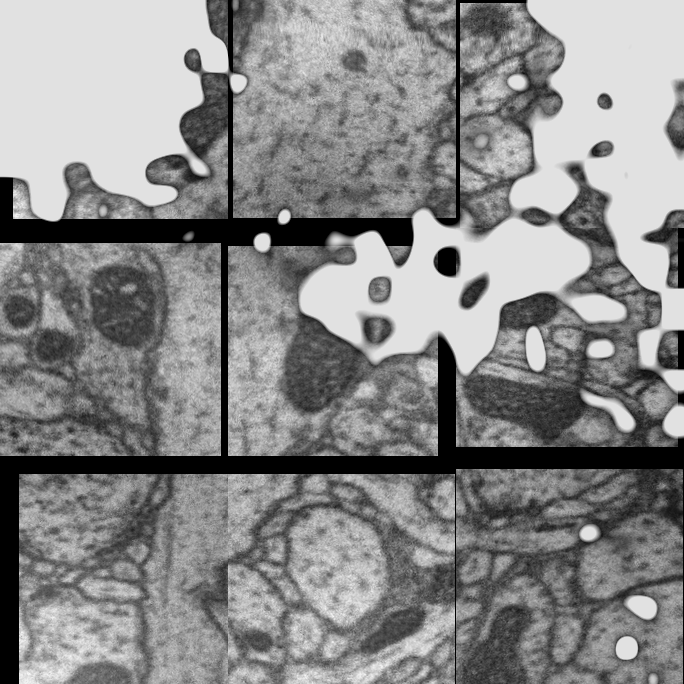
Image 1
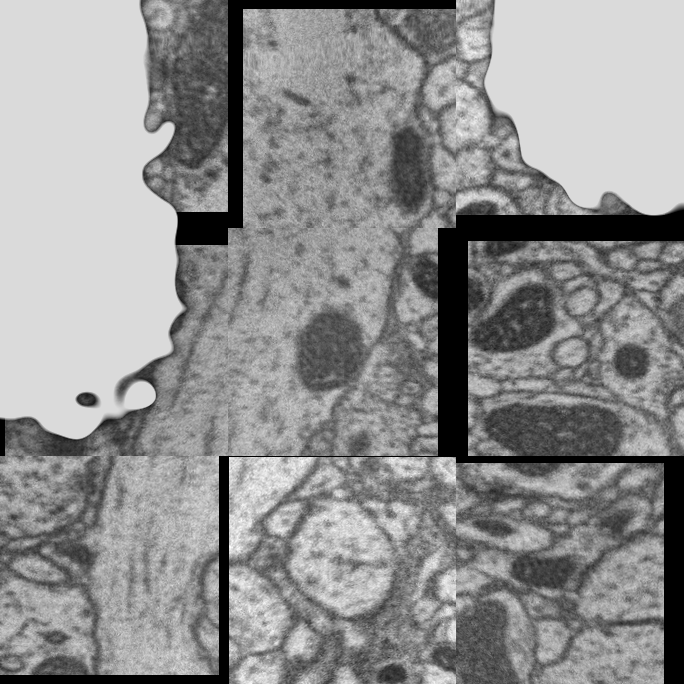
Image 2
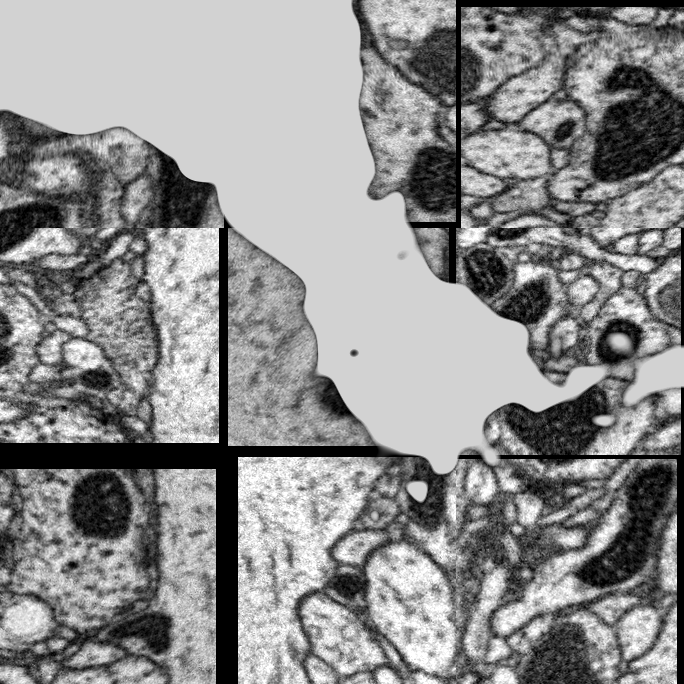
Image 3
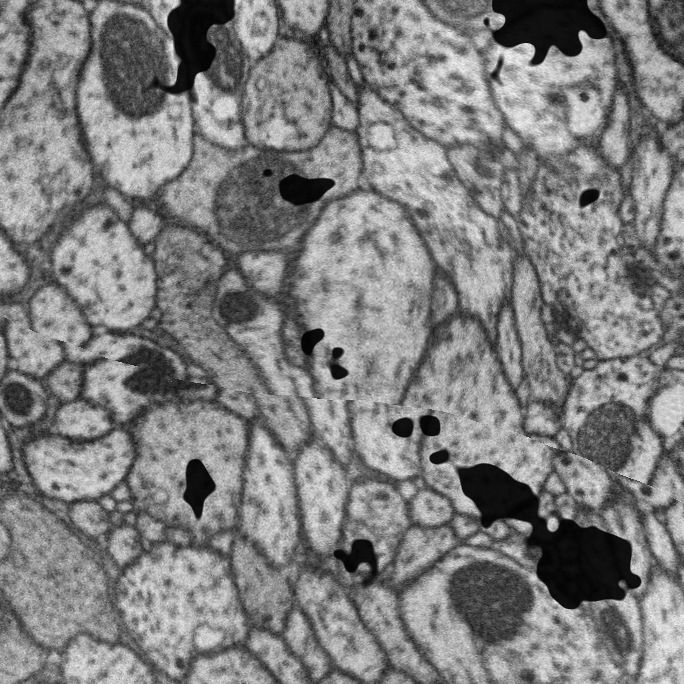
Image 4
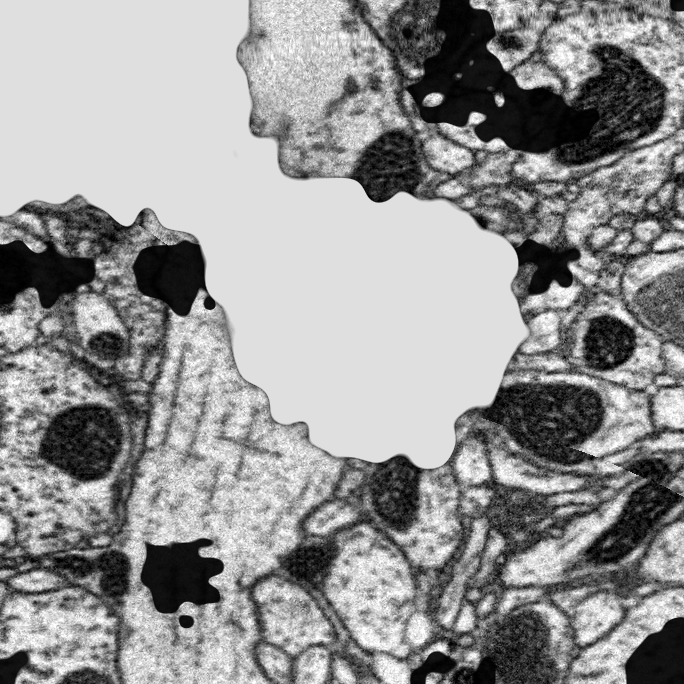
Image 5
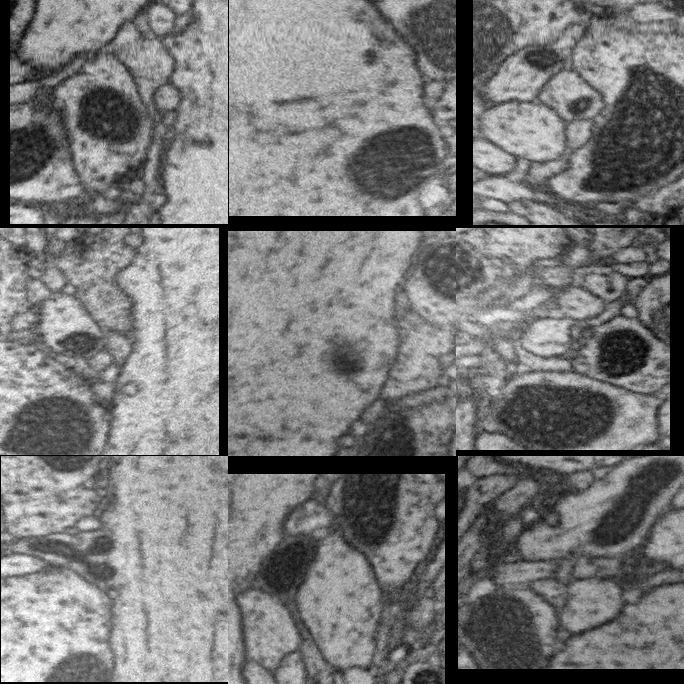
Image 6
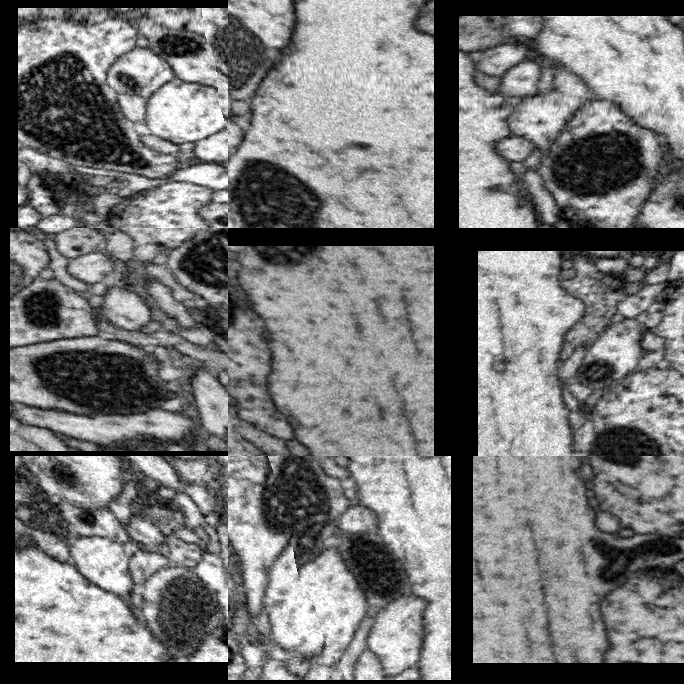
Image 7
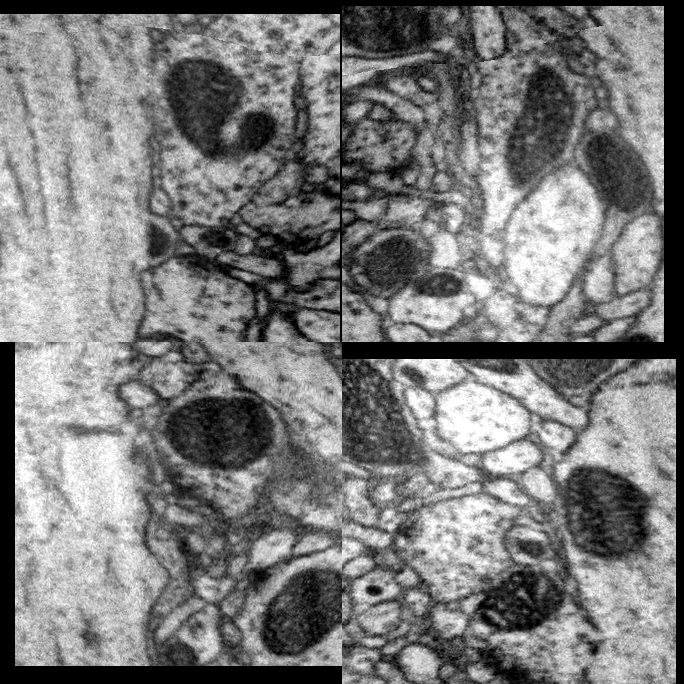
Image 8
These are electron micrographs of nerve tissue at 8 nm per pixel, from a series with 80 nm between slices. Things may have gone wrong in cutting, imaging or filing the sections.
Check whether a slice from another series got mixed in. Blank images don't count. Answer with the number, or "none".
4

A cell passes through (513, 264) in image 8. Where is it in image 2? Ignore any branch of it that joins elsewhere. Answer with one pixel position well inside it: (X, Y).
(337, 552)

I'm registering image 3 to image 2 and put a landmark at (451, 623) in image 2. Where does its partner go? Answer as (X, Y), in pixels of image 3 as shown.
(499, 667)

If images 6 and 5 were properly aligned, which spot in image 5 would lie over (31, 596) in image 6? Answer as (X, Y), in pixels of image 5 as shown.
(37, 617)

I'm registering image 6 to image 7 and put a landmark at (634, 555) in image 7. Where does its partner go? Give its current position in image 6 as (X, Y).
(71, 555)

